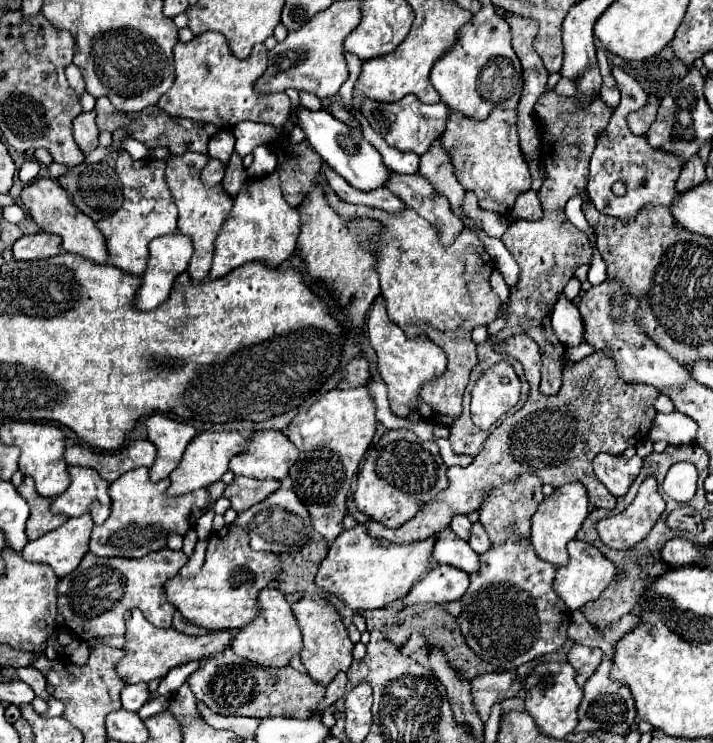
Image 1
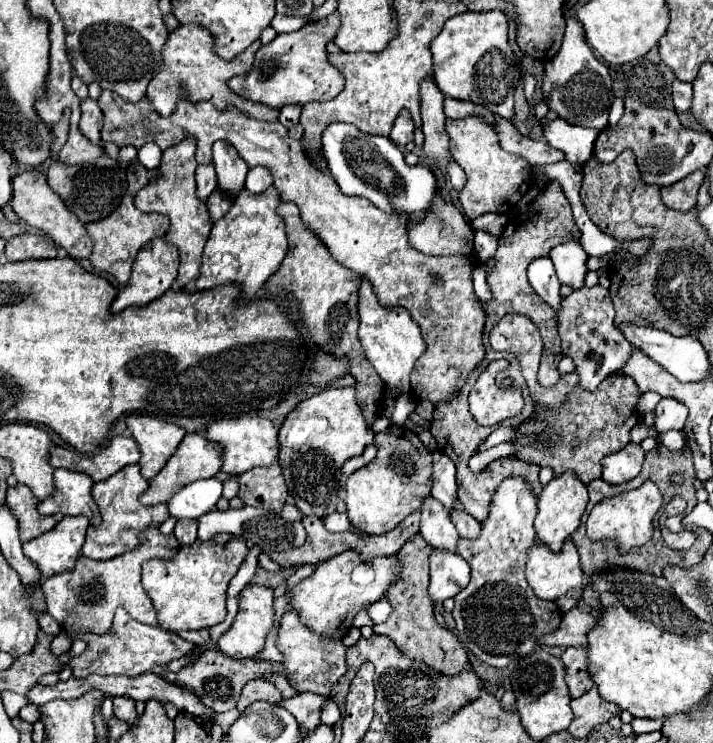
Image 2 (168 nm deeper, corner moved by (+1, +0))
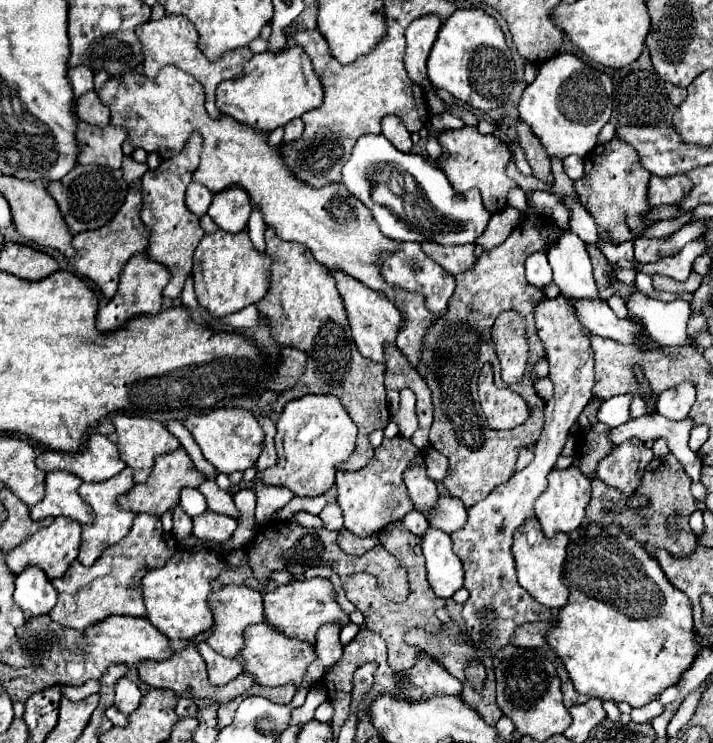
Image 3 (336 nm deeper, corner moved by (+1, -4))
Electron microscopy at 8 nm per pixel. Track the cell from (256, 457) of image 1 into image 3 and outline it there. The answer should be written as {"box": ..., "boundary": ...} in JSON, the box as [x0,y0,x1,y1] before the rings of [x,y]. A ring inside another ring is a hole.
{"box":[183,406,265,474],"boundary":[[[223,406],[203,416],[187,416],[183,424],[191,432],[203,456],[217,468],[217,472],[223,472],[223,474],[233,474],[237,470],[245,472],[257,462],[261,454],[265,434],[249,410],[237,408],[237,406]]]}

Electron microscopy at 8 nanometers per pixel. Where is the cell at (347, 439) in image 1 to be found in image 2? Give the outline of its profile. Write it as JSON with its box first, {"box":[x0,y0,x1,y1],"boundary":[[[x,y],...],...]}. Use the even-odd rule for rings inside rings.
{"box":[279,388,373,516],"boundary":[[[331,388],[323,390],[319,394],[313,394],[311,398],[299,402],[299,406],[285,418],[281,430],[279,430],[279,444],[281,454],[279,462],[283,468],[283,476],[289,488],[287,502],[293,502],[303,514],[311,516],[329,516],[335,512],[339,502],[339,490],[341,490],[341,468],[347,460],[353,456],[359,456],[365,446],[373,444],[373,432],[367,426],[367,420],[361,414],[361,408],[355,400],[355,388]]]}

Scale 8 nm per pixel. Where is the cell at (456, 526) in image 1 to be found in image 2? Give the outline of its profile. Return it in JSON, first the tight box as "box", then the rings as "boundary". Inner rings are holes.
{"box":[431,452,457,514],"boundary":[[[435,452],[435,466],[433,466],[433,490],[431,496],[439,500],[447,512],[451,514],[455,510],[457,502],[457,480],[455,480],[455,464],[443,454]]]}

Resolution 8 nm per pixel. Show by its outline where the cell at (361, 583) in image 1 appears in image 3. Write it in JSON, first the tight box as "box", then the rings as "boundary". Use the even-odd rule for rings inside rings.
{"box":[263,578,349,644],"boundary":[[[323,578],[297,580],[287,586],[277,586],[275,590],[271,590],[263,596],[263,602],[265,602],[265,622],[267,624],[273,624],[273,628],[283,632],[285,636],[299,638],[309,644],[315,642],[315,632],[321,624],[341,622],[345,626],[349,620],[349,616],[339,608],[339,604],[333,602],[331,582],[323,580]]]}

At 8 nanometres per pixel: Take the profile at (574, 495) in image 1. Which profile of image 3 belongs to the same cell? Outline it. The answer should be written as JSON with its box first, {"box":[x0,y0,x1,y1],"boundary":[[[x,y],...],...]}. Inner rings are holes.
{"box":[535,466,591,538],"boundary":[[[569,466],[565,470],[553,468],[549,472],[547,480],[549,480],[547,490],[535,500],[535,514],[541,522],[545,536],[551,538],[555,532],[573,532],[575,528],[581,526],[585,508],[587,508],[589,496],[591,496],[591,480],[587,476],[583,476],[583,472],[575,466]]]}

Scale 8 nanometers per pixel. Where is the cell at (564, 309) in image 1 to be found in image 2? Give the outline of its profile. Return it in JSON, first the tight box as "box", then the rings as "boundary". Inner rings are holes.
{"box":[527,258,563,312],"boundary":[[[537,258],[531,262],[529,270],[527,270],[529,282],[533,286],[533,290],[555,310],[559,312],[559,304],[563,302],[561,296],[561,284],[559,278],[555,276],[555,268],[551,268],[551,260],[547,258]]]}

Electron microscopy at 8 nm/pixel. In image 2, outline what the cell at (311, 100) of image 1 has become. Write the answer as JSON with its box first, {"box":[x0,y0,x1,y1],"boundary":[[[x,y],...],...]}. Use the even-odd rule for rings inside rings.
{"box":[279,105,302,129],"boundary":[[[286,105],[282,108],[279,116],[279,121],[287,129],[299,123],[302,106],[300,105]]]}

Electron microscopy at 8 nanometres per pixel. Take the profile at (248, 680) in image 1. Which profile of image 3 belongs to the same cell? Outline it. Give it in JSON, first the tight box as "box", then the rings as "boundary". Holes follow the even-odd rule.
{"box":[137,642,253,704],"boundary":[[[189,642],[183,650],[175,650],[171,654],[171,658],[167,660],[143,660],[143,664],[139,664],[137,668],[137,674],[139,674],[139,680],[151,688],[167,688],[167,690],[173,690],[177,692],[177,696],[183,696],[183,698],[191,698],[199,704],[207,704],[207,702],[219,702],[219,704],[225,704],[229,700],[233,700],[235,696],[243,694],[249,686],[253,686],[253,678],[251,676],[243,676],[239,674],[233,682],[229,682],[227,686],[221,686],[221,688],[215,688],[209,680],[207,680],[207,668],[205,668],[205,662],[201,658],[201,654],[197,652],[197,648]]]}

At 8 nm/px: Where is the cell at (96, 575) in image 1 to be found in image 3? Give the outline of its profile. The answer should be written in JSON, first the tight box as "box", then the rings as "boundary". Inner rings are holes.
{"box":[49,514,177,632],"boundary":[[[135,514],[129,534],[121,542],[105,548],[99,560],[91,568],[75,560],[71,568],[65,572],[65,576],[55,578],[51,582],[59,592],[59,600],[55,608],[49,612],[51,620],[59,622],[61,626],[85,632],[87,626],[97,624],[113,614],[143,618],[145,604],[143,604],[141,590],[129,590],[129,584],[137,570],[147,568],[147,566],[159,568],[175,552],[177,552],[177,540],[171,532],[163,530],[161,518],[157,514]]]}

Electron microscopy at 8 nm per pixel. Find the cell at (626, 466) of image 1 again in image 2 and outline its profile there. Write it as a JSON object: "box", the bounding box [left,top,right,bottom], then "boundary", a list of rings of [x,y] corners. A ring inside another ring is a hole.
{"box":[601,444,645,486],"boundary":[[[627,444],[623,450],[619,450],[611,456],[605,456],[603,464],[601,464],[603,466],[603,480],[607,484],[615,484],[615,486],[633,480],[641,472],[645,454],[641,446]]]}

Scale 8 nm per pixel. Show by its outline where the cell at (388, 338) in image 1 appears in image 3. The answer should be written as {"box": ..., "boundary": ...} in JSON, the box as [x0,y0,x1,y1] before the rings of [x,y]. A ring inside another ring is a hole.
{"box":[331,270,401,362],"boundary":[[[331,270],[331,276],[335,278],[337,290],[341,294],[347,318],[349,318],[349,326],[351,326],[351,334],[353,340],[359,348],[359,352],[375,362],[385,362],[383,356],[383,344],[385,342],[395,342],[397,338],[397,326],[401,322],[401,312],[395,308],[395,304],[391,304],[387,300],[387,296],[383,296],[383,292],[375,292],[371,288],[367,288],[365,284],[361,284],[359,280],[355,280],[353,276],[339,272],[339,270]]]}

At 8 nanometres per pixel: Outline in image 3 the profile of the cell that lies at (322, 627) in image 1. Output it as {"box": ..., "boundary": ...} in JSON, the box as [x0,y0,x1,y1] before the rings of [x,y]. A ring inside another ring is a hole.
{"box":[239,624,315,686],"boundary":[[[253,624],[245,632],[245,646],[239,652],[239,660],[243,664],[243,674],[251,674],[255,684],[261,686],[283,686],[293,682],[295,686],[301,684],[307,666],[315,660],[315,648],[307,642],[287,638],[285,634],[277,632],[269,624]]]}

